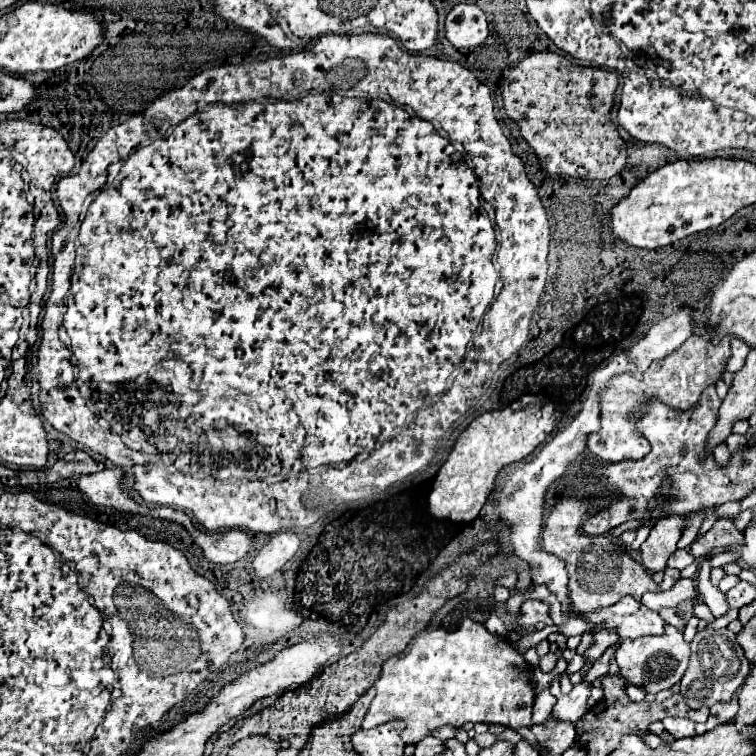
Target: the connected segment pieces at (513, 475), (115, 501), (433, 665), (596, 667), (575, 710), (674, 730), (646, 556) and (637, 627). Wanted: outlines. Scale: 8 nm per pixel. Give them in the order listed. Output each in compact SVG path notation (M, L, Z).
M594 375L594 385L590 389L590 395L582 407L582 411L572 419L572 423L558 431L554 439L550 439L540 453L534 455L532 461L512 463L504 467L498 475L498 493L494 497L494 511L500 515L500 519L510 529L510 543L514 553L528 561L534 567L532 581L546 585L562 603L562 609L568 609L568 575L564 569L562 559L550 553L540 553L540 535L542 535L542 521L544 521L544 503L546 503L546 491L548 487L564 473L564 469L586 449L586 435L598 431L600 427L600 415L598 415L598 391L606 387L606 377Z
M104 469L98 473L76 477L80 491L88 495L88 499L94 505L104 505L104 507L114 507L114 509L126 507L124 511L132 511L132 513L136 513L138 509L140 515L148 515L148 507L140 507L118 487L120 479L122 479L122 469Z
M464 619L456 631L444 629L424 629L420 631L406 647L402 655L390 657L382 665L380 679L374 683L376 697L372 699L368 713L364 717L362 727L370 729L390 719L404 719L406 729L402 731L404 743L418 743L432 729L440 725L462 727L464 723L498 723L517 731L534 749L538 749L538 741L530 730L530 717L534 705L534 687L532 687L534 667L526 663L524 655L514 647L508 637L490 633L482 623L472 619Z
M614 643L610 649L606 649L606 653L602 653L602 657L592 663L592 667L590 667L588 673L584 675L584 679L590 679L590 683L592 683L594 679L604 677L604 675L608 673L608 667L610 667L610 661L614 659L614 651L616 651L616 649L618 649L618 643Z
M554 677L552 683L550 683L550 691L554 697L558 697L556 705L554 705L554 711L552 715L556 719L562 719L562 721L572 721L576 723L586 711L588 711L588 697L590 697L590 691L592 691L592 685L582 681L578 685L572 687L572 691L567 695L562 695L559 683L559 677Z
M666 717L662 723L664 723L666 731L668 731L668 733L672 733L676 739L682 739L682 737L696 735L696 733L694 733L694 721L690 721L690 719L680 719L680 717Z
M666 515L650 531L648 539L640 547L642 565L648 571L664 571L670 555L676 551L676 543L682 535L684 519L688 515Z
M624 597L618 603L596 611L590 615L590 621L594 625L600 625L604 629L616 629L620 639L636 639L644 635L664 635L664 619L636 601L634 597Z

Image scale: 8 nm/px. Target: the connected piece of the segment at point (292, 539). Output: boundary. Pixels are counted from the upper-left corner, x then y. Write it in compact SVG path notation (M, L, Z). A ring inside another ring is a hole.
M286 531L286 533L276 533L254 557L252 561L252 569L254 575L258 579L266 579L272 573L276 573L278 569L284 567L286 561L290 561L294 557L294 553L300 547L300 539L296 537L296 533Z

